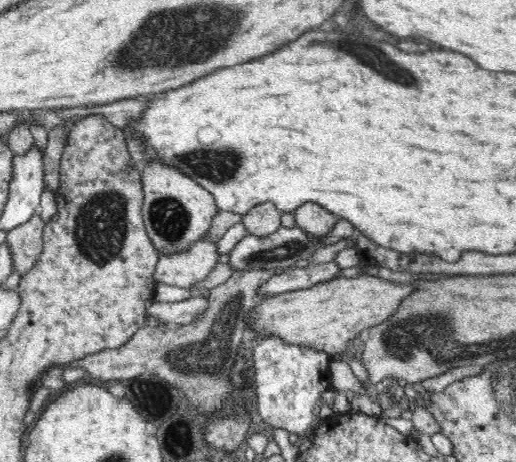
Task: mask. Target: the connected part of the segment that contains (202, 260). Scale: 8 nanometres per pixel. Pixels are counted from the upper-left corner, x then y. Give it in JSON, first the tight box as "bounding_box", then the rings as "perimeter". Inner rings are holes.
{"bounding_box":[154,241,218,291],"perimeter":[[[206,241],[198,247],[192,247],[190,253],[184,253],[184,255],[178,253],[176,257],[158,257],[158,263],[156,263],[158,269],[154,279],[158,279],[160,285],[192,291],[196,283],[208,279],[208,275],[214,273],[214,269],[218,267],[216,259],[218,255],[212,243]]]}

